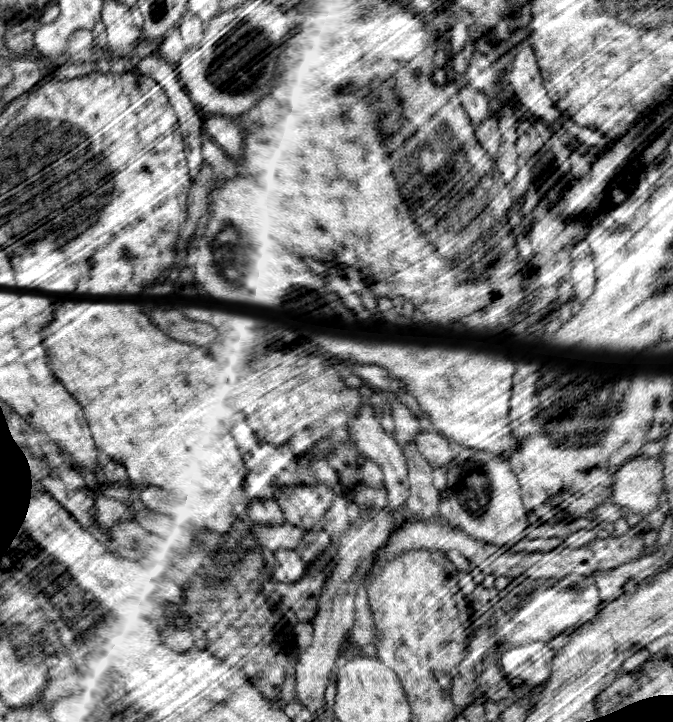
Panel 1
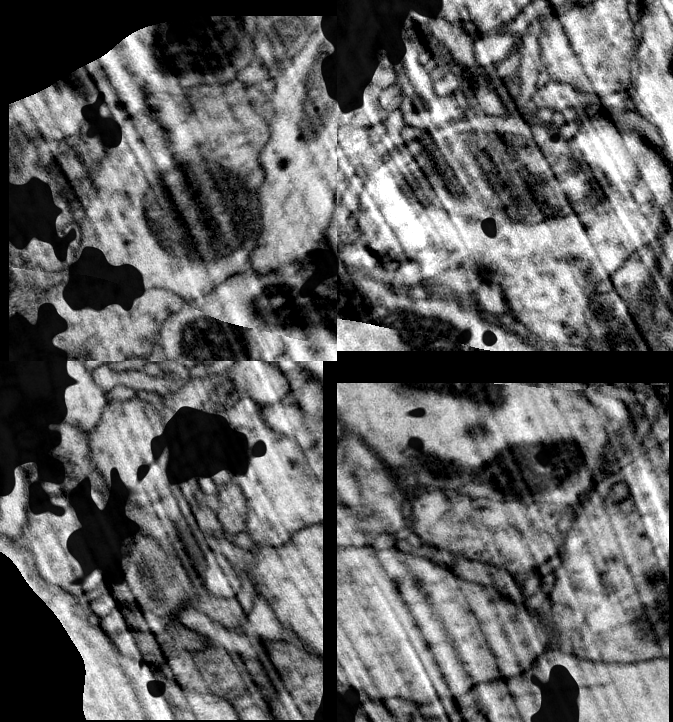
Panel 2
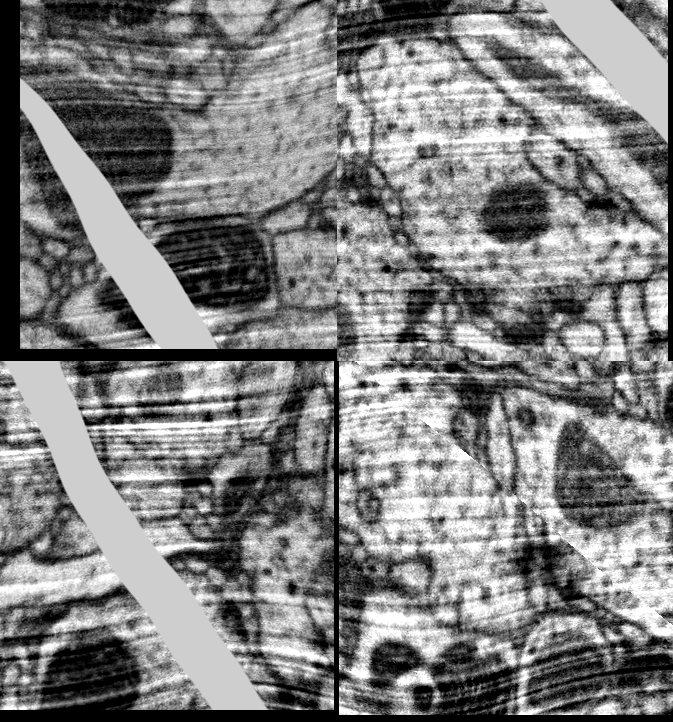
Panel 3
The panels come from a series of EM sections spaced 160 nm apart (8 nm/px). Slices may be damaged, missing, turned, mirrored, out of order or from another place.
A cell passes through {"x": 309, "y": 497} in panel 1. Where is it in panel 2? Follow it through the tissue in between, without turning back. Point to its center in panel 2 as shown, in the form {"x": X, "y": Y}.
{"x": 232, "y": 509}

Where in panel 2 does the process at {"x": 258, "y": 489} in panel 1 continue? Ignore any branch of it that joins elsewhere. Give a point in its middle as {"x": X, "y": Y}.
{"x": 280, "y": 498}

